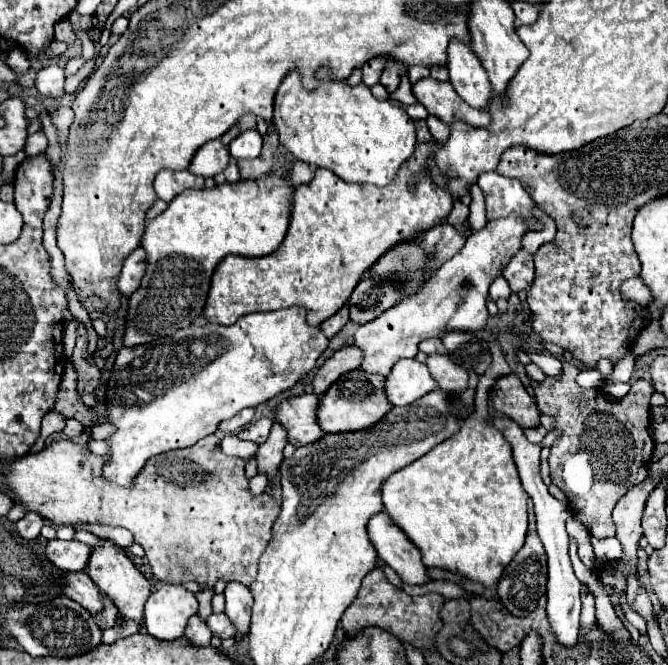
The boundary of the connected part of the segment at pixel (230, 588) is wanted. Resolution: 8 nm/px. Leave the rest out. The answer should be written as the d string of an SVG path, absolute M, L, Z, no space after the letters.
M234 582L228 584L224 590L226 596L226 610L224 614L230 618L230 622L236 628L236 642L242 642L242 638L248 634L248 626L250 626L250 606L252 606L252 594L248 590L248 586Z

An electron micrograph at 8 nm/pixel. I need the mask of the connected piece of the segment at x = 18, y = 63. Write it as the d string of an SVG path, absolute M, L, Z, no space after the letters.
M18 48L10 50L8 52L8 58L6 58L6 64L16 72L16 74L22 74L30 68L30 56Z

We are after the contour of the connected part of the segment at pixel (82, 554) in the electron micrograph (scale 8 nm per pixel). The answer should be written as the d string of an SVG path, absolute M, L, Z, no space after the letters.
M50 540L46 546L48 560L66 572L82 572L88 566L92 546L78 540Z

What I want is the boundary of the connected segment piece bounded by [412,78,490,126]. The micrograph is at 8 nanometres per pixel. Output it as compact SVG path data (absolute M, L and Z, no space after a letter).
M422 78L418 82L412 82L412 94L428 110L428 114L440 118L446 124L464 120L472 126L484 126L486 122L490 122L490 114L486 114L486 110L476 110L470 104L462 102L450 82Z

